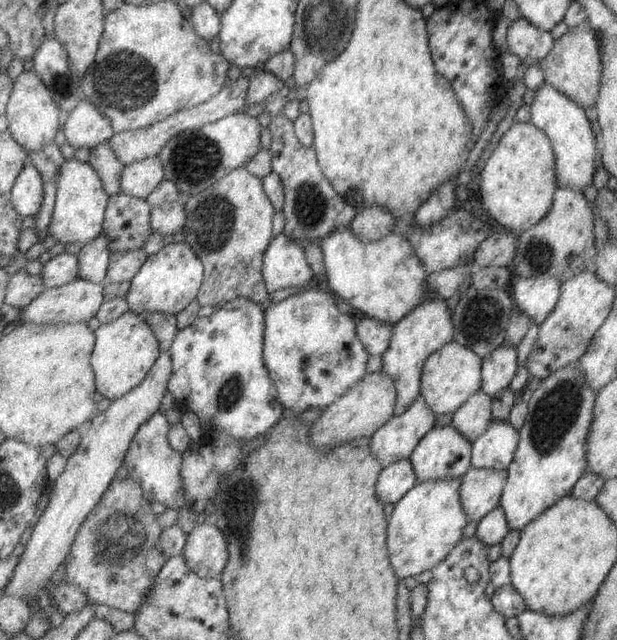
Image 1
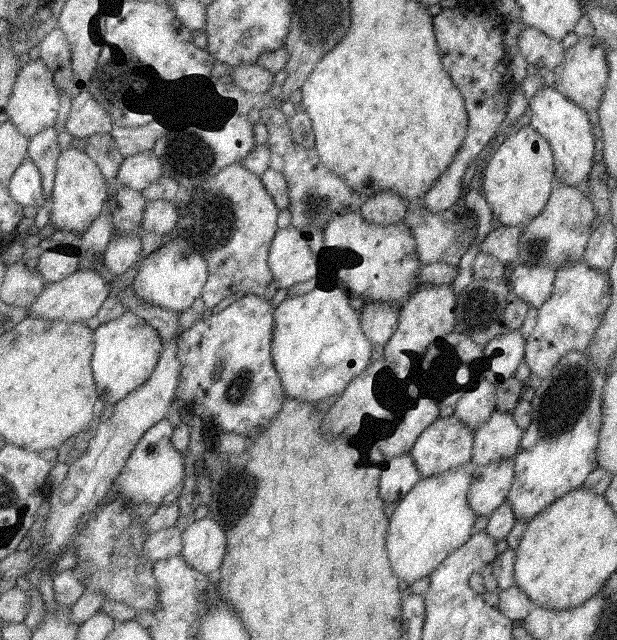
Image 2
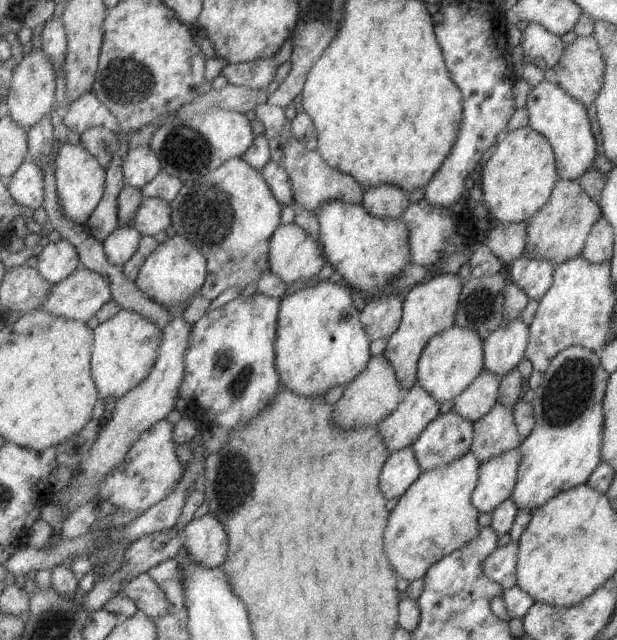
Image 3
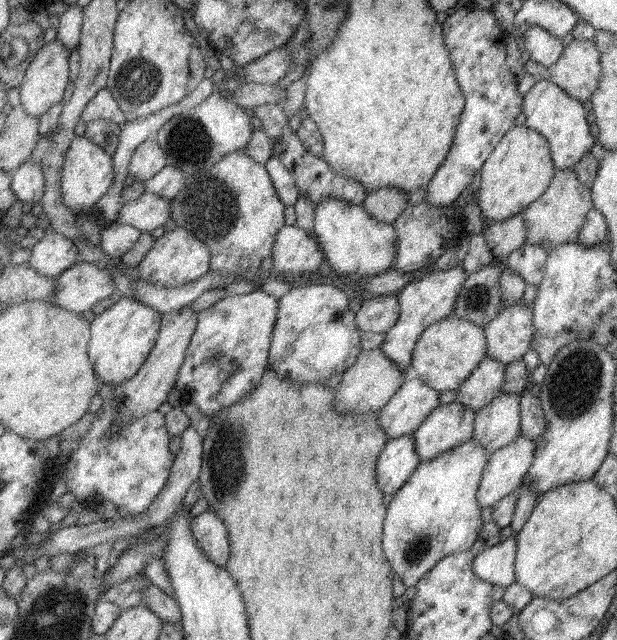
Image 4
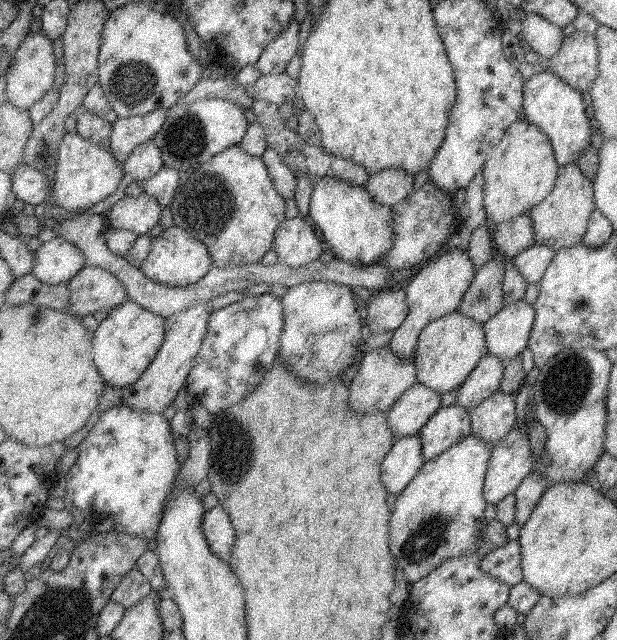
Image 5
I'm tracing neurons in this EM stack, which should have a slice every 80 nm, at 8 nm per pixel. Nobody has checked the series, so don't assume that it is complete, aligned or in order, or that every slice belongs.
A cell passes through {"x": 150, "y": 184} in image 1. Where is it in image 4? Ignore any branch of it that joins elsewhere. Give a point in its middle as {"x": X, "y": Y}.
{"x": 147, "y": 160}

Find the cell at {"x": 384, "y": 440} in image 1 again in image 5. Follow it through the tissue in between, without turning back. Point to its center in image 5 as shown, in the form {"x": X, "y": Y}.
{"x": 418, "y": 405}

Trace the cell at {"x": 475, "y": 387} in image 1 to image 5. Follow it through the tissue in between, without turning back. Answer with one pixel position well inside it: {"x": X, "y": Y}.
{"x": 446, "y": 351}

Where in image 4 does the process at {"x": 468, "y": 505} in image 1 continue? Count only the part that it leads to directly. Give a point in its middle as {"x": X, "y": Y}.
{"x": 505, "y": 469}

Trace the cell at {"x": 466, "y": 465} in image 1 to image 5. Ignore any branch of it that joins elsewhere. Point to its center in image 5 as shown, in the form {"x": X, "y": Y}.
{"x": 449, "y": 426}

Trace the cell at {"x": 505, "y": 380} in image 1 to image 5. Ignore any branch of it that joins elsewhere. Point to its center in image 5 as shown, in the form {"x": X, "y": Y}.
{"x": 506, "y": 332}

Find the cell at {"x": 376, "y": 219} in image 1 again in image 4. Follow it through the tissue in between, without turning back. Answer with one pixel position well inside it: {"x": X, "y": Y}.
{"x": 384, "y": 205}

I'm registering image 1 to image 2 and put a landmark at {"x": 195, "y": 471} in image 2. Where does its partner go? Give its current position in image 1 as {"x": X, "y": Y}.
{"x": 193, "y": 470}

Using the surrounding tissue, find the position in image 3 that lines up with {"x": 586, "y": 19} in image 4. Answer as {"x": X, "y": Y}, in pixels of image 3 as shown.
{"x": 586, "y": 14}

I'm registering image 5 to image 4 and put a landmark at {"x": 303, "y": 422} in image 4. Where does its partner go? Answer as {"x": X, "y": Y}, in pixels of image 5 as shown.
{"x": 313, "y": 428}

